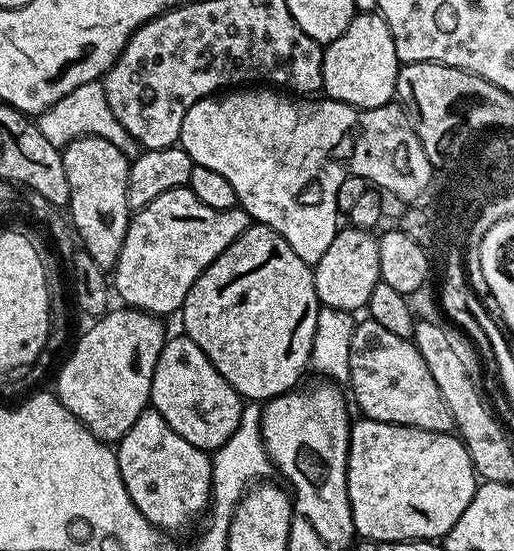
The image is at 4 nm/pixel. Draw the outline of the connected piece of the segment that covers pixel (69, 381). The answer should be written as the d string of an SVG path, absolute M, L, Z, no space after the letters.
M117 306L105 313L104 316L94 319L93 324L81 337L77 340L77 345L73 348L73 353L65 360L65 365L61 368L61 373L57 376L57 388L55 387L55 395L59 402L63 402L63 406L67 410L71 410L71 414L75 414L75 418L79 418L79 422L83 422L83 426L87 426L87 430L91 430L91 434L95 434L99 440L106 442L116 442L121 439L123 434L127 434L127 430L131 430L131 426L135 422L135 418L139 418L139 414L150 407L151 404L151 382L155 374L155 362L159 362L159 354L163 350L167 339L167 331L163 325L162 317L154 316L152 312L141 312L137 308L128 306Z

